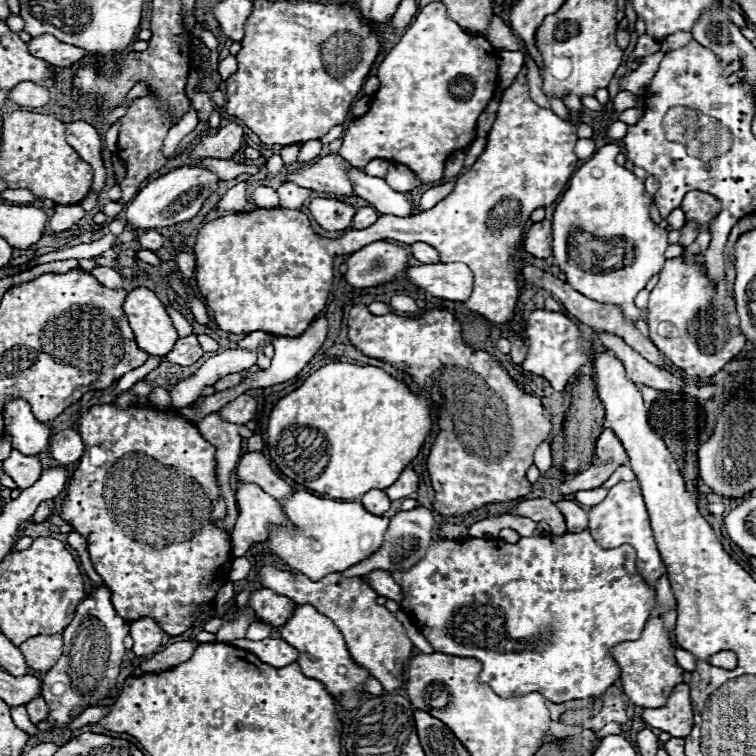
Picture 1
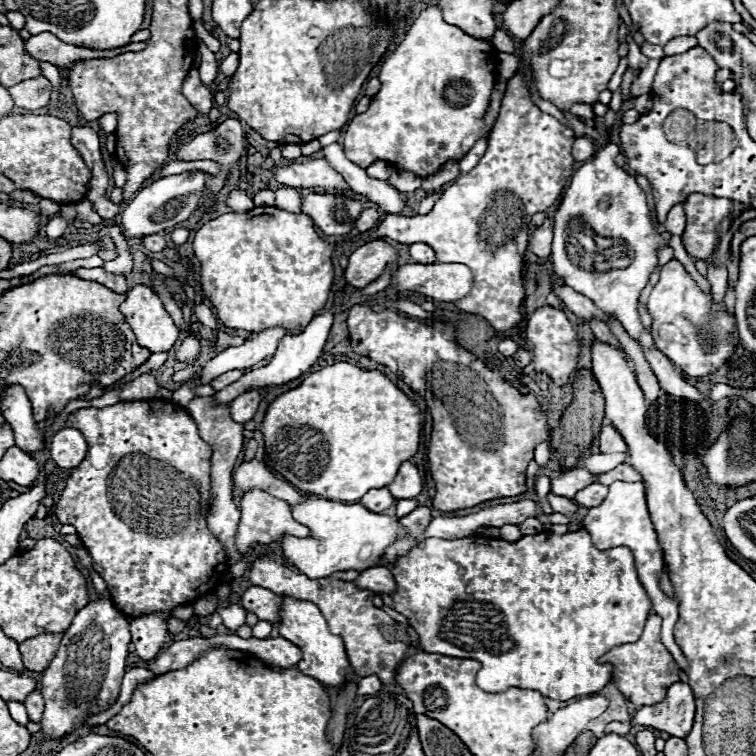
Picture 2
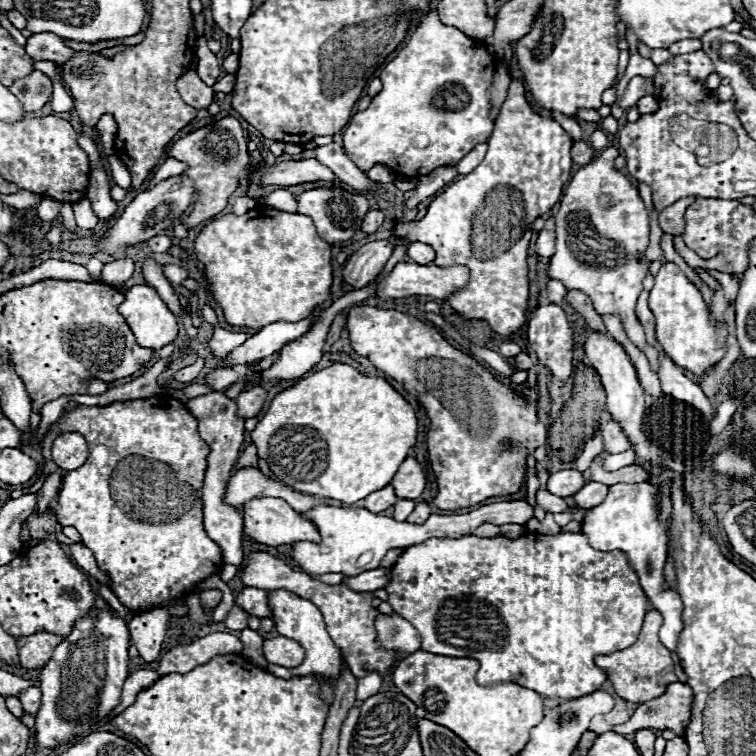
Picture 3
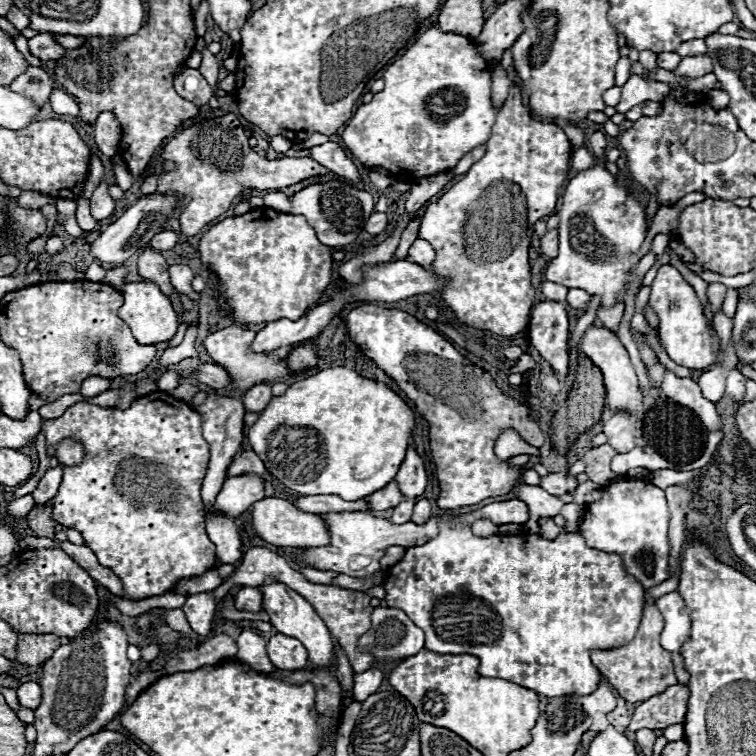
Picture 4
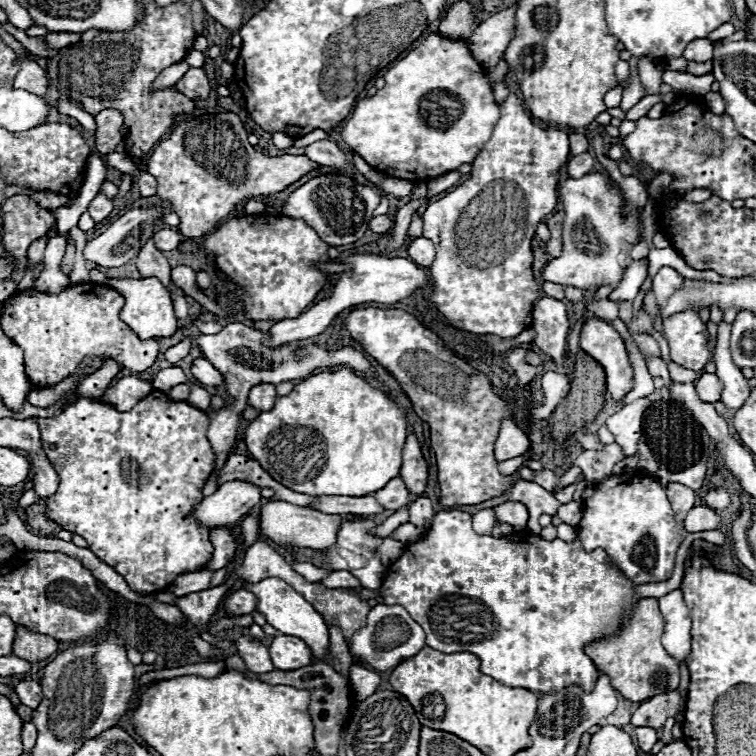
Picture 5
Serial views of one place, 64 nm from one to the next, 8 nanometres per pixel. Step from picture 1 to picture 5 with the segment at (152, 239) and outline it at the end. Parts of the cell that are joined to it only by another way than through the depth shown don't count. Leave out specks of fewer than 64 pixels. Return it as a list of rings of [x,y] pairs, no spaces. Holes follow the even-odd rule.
[[[164,228],[164,230],[154,234],[154,242],[156,242],[158,250],[162,250],[162,252],[176,250],[178,244],[180,244],[180,232],[172,230],[172,228]]]

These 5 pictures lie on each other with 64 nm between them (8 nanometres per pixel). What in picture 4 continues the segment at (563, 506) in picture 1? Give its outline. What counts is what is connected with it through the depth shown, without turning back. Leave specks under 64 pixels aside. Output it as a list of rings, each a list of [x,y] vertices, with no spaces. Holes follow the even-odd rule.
[[[518,484],[514,488],[516,498],[526,502],[530,508],[530,520],[528,520],[528,532],[538,534],[538,520],[548,516],[556,516],[560,512],[560,508],[564,506],[564,502],[560,502],[558,496],[548,494],[544,488],[540,486],[530,486],[530,484]]]

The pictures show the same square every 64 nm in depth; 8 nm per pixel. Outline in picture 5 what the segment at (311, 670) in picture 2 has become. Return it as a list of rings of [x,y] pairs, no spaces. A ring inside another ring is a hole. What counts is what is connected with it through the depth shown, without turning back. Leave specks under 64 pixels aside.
[[[264,578],[264,580],[254,582],[254,584],[246,582],[244,588],[256,596],[256,610],[260,614],[264,614],[264,618],[270,626],[274,626],[282,634],[302,638],[310,646],[310,650],[316,658],[322,658],[328,652],[328,624],[314,610],[314,606],[310,602],[306,602],[290,584],[286,584],[280,578]]]

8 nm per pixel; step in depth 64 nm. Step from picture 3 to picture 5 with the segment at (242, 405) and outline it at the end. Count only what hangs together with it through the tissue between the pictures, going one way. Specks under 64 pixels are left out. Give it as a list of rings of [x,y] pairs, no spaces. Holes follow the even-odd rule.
[[[268,382],[254,386],[248,396],[248,404],[260,412],[262,412],[262,408],[270,408],[270,404],[274,404],[274,400],[276,400],[276,386],[268,384]]]

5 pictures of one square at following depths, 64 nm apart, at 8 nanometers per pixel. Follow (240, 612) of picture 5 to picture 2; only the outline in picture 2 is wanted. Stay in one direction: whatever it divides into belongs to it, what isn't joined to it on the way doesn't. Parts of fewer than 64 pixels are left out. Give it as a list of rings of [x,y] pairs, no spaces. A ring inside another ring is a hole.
[[[252,586],[242,594],[242,606],[248,612],[254,612],[260,620],[268,620],[268,622],[278,620],[280,602],[282,598],[278,598],[274,592],[260,586]]]

